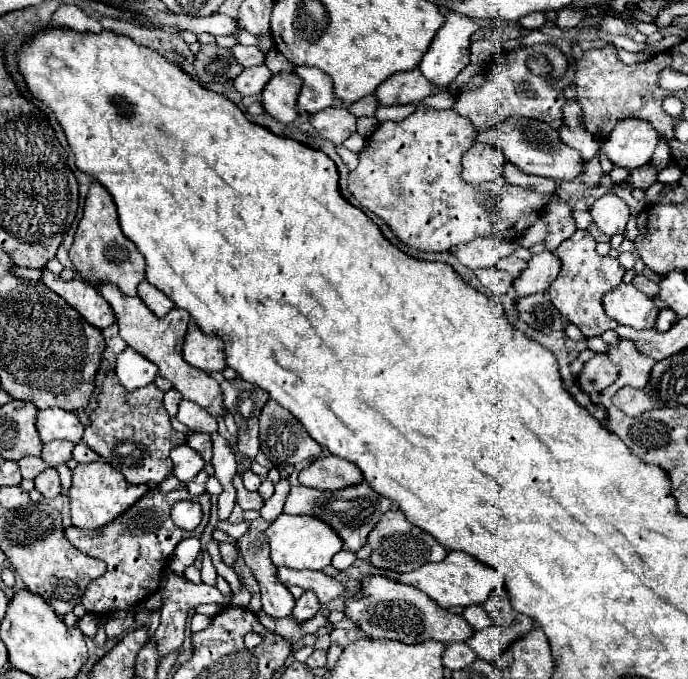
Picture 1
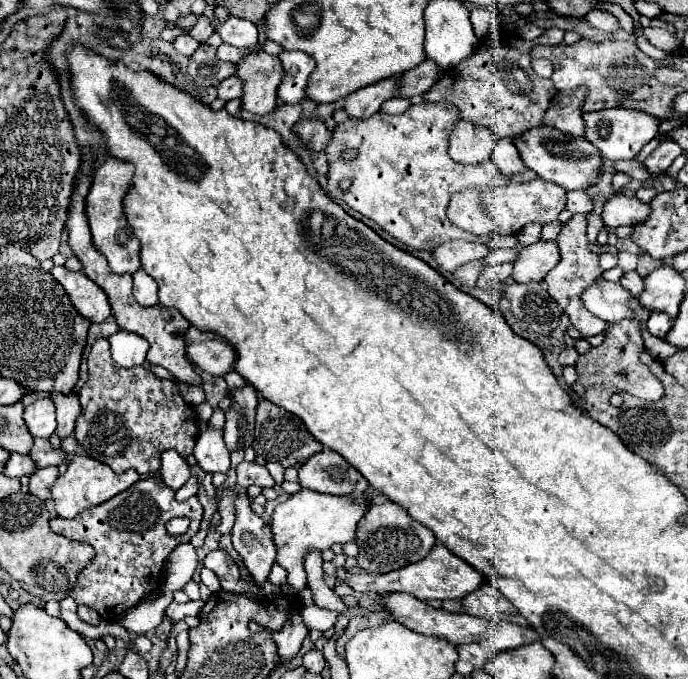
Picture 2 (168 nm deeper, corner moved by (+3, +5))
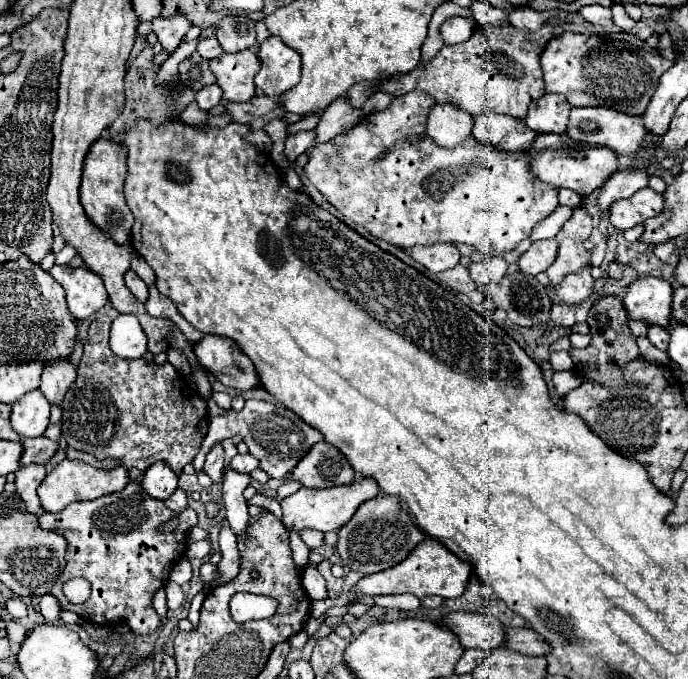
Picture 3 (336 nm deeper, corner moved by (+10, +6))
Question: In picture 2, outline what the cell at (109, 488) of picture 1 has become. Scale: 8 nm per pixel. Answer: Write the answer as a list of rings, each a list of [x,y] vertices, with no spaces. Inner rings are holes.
[[[75,454],[71,458],[71,464],[67,468],[65,474],[61,474],[57,478],[57,482],[53,484],[51,492],[53,492],[53,500],[55,500],[55,508],[57,514],[61,518],[75,518],[79,516],[83,510],[91,508],[91,506],[99,506],[107,500],[111,500],[113,496],[117,496],[119,492],[127,490],[129,486],[133,486],[139,480],[139,474],[135,470],[127,470],[123,474],[115,474],[107,464],[89,458],[89,456],[79,456]]]

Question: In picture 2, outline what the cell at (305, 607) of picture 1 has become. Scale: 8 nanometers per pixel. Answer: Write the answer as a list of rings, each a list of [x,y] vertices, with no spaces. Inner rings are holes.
[[[293,608],[291,614],[287,616],[287,622],[283,626],[281,632],[275,632],[273,634],[273,640],[277,644],[277,652],[281,656],[281,662],[293,658],[297,652],[299,652],[299,646],[301,642],[305,640],[305,636],[309,634],[305,622],[303,622],[303,616],[301,616],[301,608]]]

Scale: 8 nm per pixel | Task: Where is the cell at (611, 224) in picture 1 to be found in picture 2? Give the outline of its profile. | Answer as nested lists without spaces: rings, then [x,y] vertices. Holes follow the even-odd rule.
[[[615,192],[605,204],[601,212],[601,220],[607,228],[617,226],[633,226],[643,222],[649,216],[649,204],[643,204],[637,198],[629,198],[621,192]]]

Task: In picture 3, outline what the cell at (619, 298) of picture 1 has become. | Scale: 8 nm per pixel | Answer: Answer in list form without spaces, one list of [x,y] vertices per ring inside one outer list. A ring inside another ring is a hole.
[[[584,267],[580,269],[580,273],[568,273],[568,277],[564,277],[560,285],[550,287],[550,289],[560,301],[574,305],[584,299],[590,299],[594,293],[592,287],[594,287],[594,279],[590,275],[590,267]]]

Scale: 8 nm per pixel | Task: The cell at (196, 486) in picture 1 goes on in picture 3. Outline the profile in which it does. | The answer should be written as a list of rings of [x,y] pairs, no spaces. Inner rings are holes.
[[[176,489],[176,491],[174,491],[174,495],[172,495],[170,499],[166,499],[166,501],[164,501],[164,505],[166,505],[168,509],[172,509],[172,511],[178,515],[178,513],[188,505],[186,493],[184,493],[182,489]]]

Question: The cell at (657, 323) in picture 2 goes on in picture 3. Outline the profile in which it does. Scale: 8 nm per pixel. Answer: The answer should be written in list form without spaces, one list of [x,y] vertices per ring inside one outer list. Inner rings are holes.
[[[652,325],[652,327],[648,329],[648,339],[650,339],[650,343],[652,343],[654,347],[658,347],[658,349],[668,349],[668,339],[670,339],[670,335],[668,335],[666,329],[660,329],[660,327]]]

